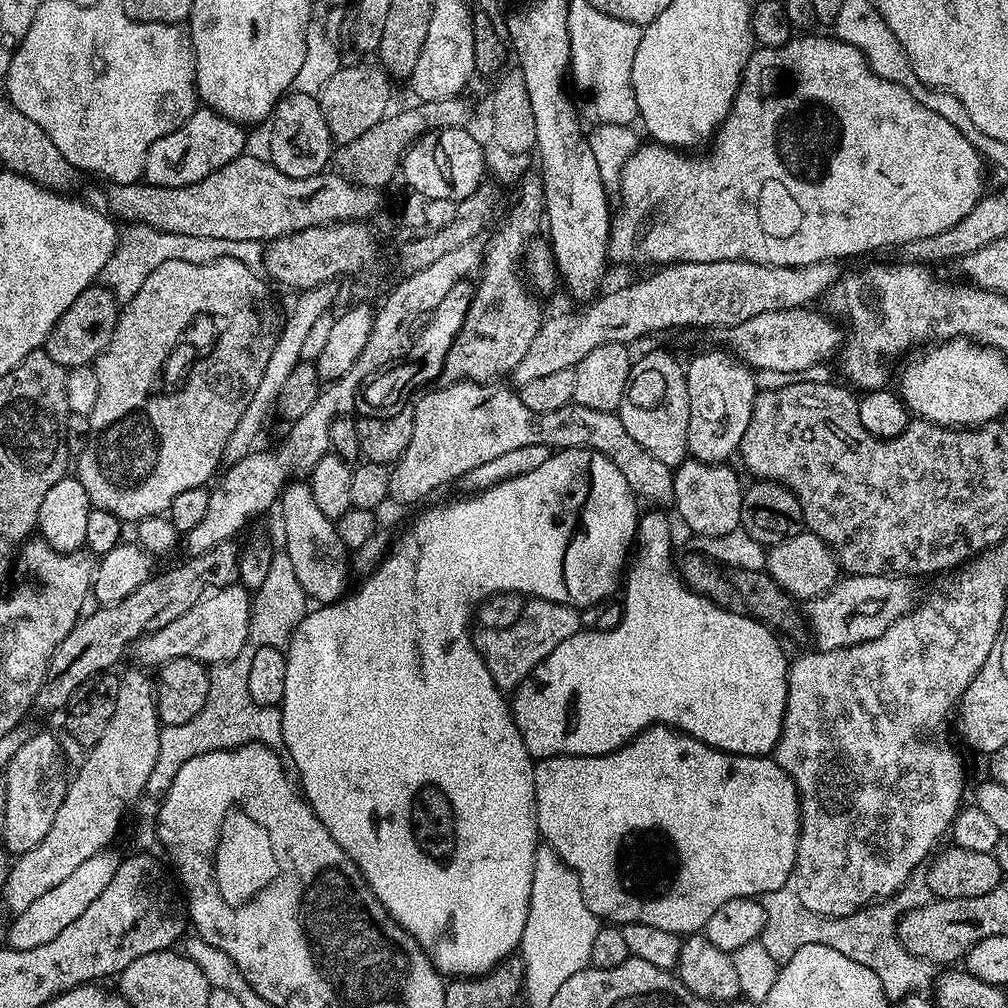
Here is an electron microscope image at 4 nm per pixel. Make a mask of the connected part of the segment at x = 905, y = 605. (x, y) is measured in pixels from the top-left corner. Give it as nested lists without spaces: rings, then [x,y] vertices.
[[[845,575],[829,593],[807,605],[810,628],[816,634],[815,647],[832,652],[836,648],[852,648],[856,644],[877,640],[894,626],[894,622],[913,611],[917,601],[912,584],[913,581],[906,576]]]

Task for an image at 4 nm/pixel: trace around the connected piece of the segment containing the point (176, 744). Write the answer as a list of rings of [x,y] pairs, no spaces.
[[[251,695],[243,697],[226,697],[226,714],[220,722],[206,730],[202,728],[202,713],[187,723],[165,731],[165,740],[161,743],[158,762],[155,764],[153,787],[159,790],[167,789],[177,776],[178,770],[198,754],[212,753],[214,750],[234,749],[240,745],[265,740],[265,743],[274,746],[283,741],[283,711],[276,706],[256,708]]]

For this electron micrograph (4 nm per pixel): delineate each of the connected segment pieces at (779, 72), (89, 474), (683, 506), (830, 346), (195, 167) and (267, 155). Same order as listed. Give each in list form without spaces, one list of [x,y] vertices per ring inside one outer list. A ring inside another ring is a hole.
[[[804,36],[793,38],[788,43],[778,46],[777,48],[761,48],[757,47],[752,53],[752,57],[748,60],[748,66],[744,71],[744,82],[741,85],[740,93],[733,104],[732,113],[727,117],[718,137],[715,139],[716,150],[712,154],[712,160],[691,160],[691,155],[685,154],[683,151],[670,148],[667,146],[657,146],[655,143],[648,142],[637,149],[635,156],[629,160],[627,167],[624,169],[622,177],[622,185],[624,184],[624,200],[626,202],[626,210],[621,216],[615,217],[612,225],[612,235],[610,237],[610,252],[613,257],[621,256],[624,260],[634,260],[636,262],[644,262],[649,260],[652,264],[664,264],[660,266],[671,266],[673,264],[697,264],[698,262],[722,262],[723,260],[749,260],[751,264],[771,264],[774,268],[797,268],[798,266],[806,266],[810,262],[822,262],[823,260],[843,261],[844,256],[860,256],[863,252],[876,252],[879,248],[895,249],[906,242],[914,242],[914,238],[930,238],[934,234],[942,234],[942,230],[950,230],[950,226],[954,226],[958,222],[962,222],[962,218],[966,218],[966,214],[970,214],[970,210],[974,210],[976,203],[980,201],[980,197],[985,195],[984,188],[984,164],[985,157],[981,156],[976,147],[967,140],[954,126],[950,126],[950,122],[946,122],[946,118],[942,118],[942,114],[938,114],[934,110],[930,110],[926,106],[922,106],[922,102],[918,102],[918,98],[914,98],[914,94],[910,94],[900,84],[895,84],[889,80],[882,80],[873,72],[868,64],[868,59],[862,55],[854,46],[850,46],[845,40],[837,40],[824,36]]]
[[[217,258],[210,264],[195,265],[194,262],[168,261],[159,266],[143,283],[141,290],[132,300],[123,305],[120,320],[108,348],[94,361],[100,390],[97,404],[91,412],[90,422],[96,431],[96,460],[84,460],[80,464],[78,479],[86,486],[87,494],[93,505],[102,510],[110,510],[122,522],[144,520],[148,516],[167,513],[168,507],[182,494],[182,490],[205,487],[212,475],[217,475],[216,467],[232,440],[232,435],[241,427],[240,419],[246,414],[246,406],[254,397],[254,390],[262,380],[266,364],[274,350],[277,333],[272,332],[272,296],[268,288],[240,260]]]
[[[688,458],[675,469],[674,509],[684,519],[684,524],[697,537],[730,534],[741,527],[744,519],[745,485],[740,485],[740,476],[727,463],[704,464],[695,458]]]
[[[811,307],[791,308],[758,314],[739,325],[740,352],[744,362],[753,369],[808,374],[815,364],[828,360],[840,344],[840,328],[828,316],[812,312]]]
[[[197,107],[196,113],[178,130],[158,138],[146,158],[143,179],[159,188],[185,188],[206,178],[230,161],[245,155],[246,132],[241,125],[210,108]]]
[[[299,91],[278,101],[272,113],[251,129],[250,140],[256,143],[254,154],[259,160],[268,161],[290,178],[321,175],[327,169],[324,167],[328,159],[334,156],[334,139],[320,109],[319,99]]]

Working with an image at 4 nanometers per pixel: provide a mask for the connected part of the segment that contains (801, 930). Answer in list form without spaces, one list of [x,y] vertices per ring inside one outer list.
[[[789,878],[781,888],[763,897],[762,907],[766,910],[766,926],[762,940],[772,940],[774,944],[778,944],[778,948],[782,948],[782,956],[777,960],[776,954],[769,952],[770,958],[775,960],[777,965],[794,958],[794,954],[798,954],[802,946],[830,946],[838,950],[838,954],[846,954],[846,958],[862,962],[866,970],[874,970],[874,974],[878,974],[878,982],[882,982],[886,998],[890,1002],[895,1002],[904,999],[905,996],[919,993],[924,990],[920,988],[926,987],[928,983],[929,987],[933,983],[933,965],[904,949],[896,934],[896,925],[899,924],[906,906],[920,907],[929,903],[929,900],[927,884],[923,879],[916,878],[899,893],[898,898],[890,898],[875,906],[865,907],[852,916],[829,918],[806,910],[806,906],[802,906],[799,900],[798,882],[795,878]]]

